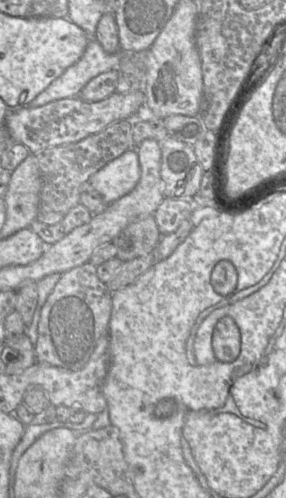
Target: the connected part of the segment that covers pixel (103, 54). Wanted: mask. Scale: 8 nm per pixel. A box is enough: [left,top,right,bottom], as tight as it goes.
[26,38,121,108]

